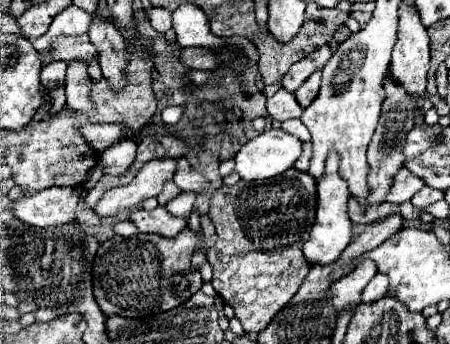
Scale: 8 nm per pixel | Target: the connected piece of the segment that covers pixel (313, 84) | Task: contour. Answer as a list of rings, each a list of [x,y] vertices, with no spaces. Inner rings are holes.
[[[314,72],[298,90],[296,90],[296,100],[302,108],[306,108],[316,96],[318,96],[318,90],[320,90],[320,80],[322,80],[322,72]]]

